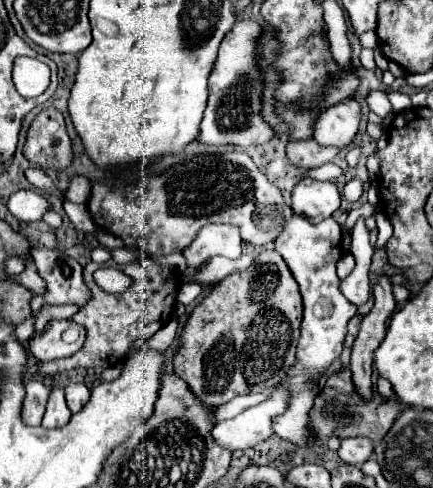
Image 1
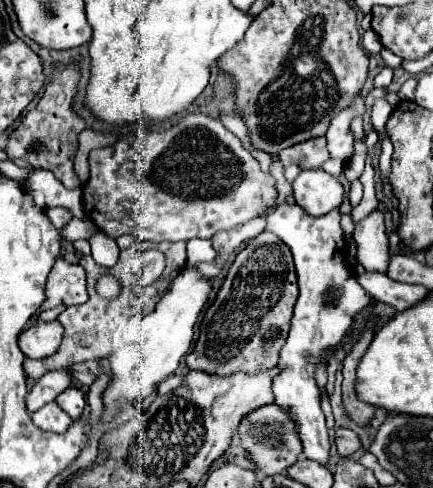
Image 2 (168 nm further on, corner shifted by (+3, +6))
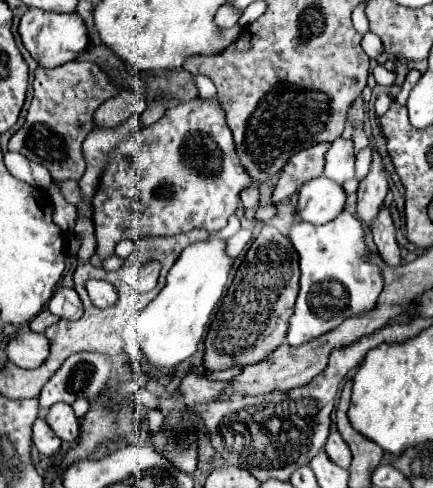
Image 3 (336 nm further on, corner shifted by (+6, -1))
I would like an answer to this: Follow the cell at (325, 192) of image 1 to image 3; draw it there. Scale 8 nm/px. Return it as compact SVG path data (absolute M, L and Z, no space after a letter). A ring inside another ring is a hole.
M318 176L302 184L298 198L298 216L310 224L324 224L342 212L344 202L344 188L326 176Z

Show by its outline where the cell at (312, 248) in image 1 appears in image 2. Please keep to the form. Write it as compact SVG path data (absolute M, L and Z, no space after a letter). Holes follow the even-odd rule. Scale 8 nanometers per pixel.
M281 203L267 217L267 231L275 233L293 253L295 269L299 277L299 299L291 317L291 329L281 349L278 365L281 371L273 379L275 403L287 411L299 425L299 437L303 453L331 469L329 465L329 435L325 427L325 415L319 405L319 387L315 383L315 367L319 357L331 351L331 345L339 343L343 333L351 327L353 317L371 303L367 291L359 285L353 267L347 261L345 235L341 229L341 211L333 209L323 217L307 215L297 203Z

